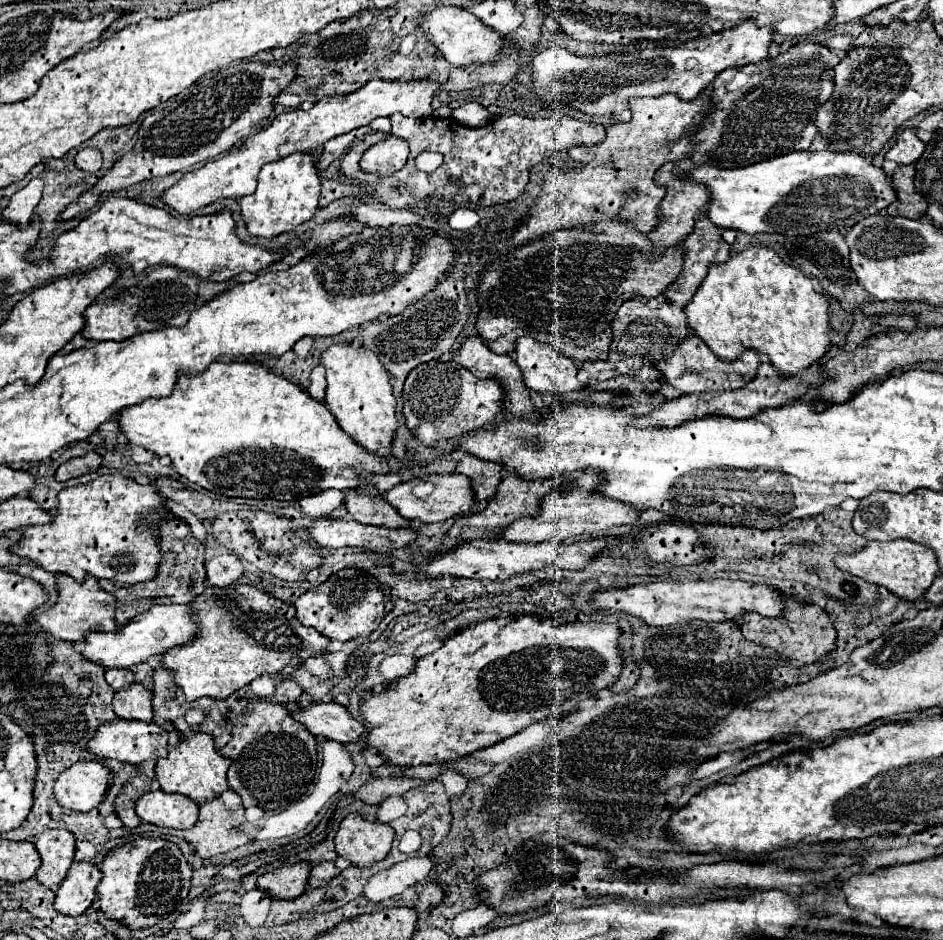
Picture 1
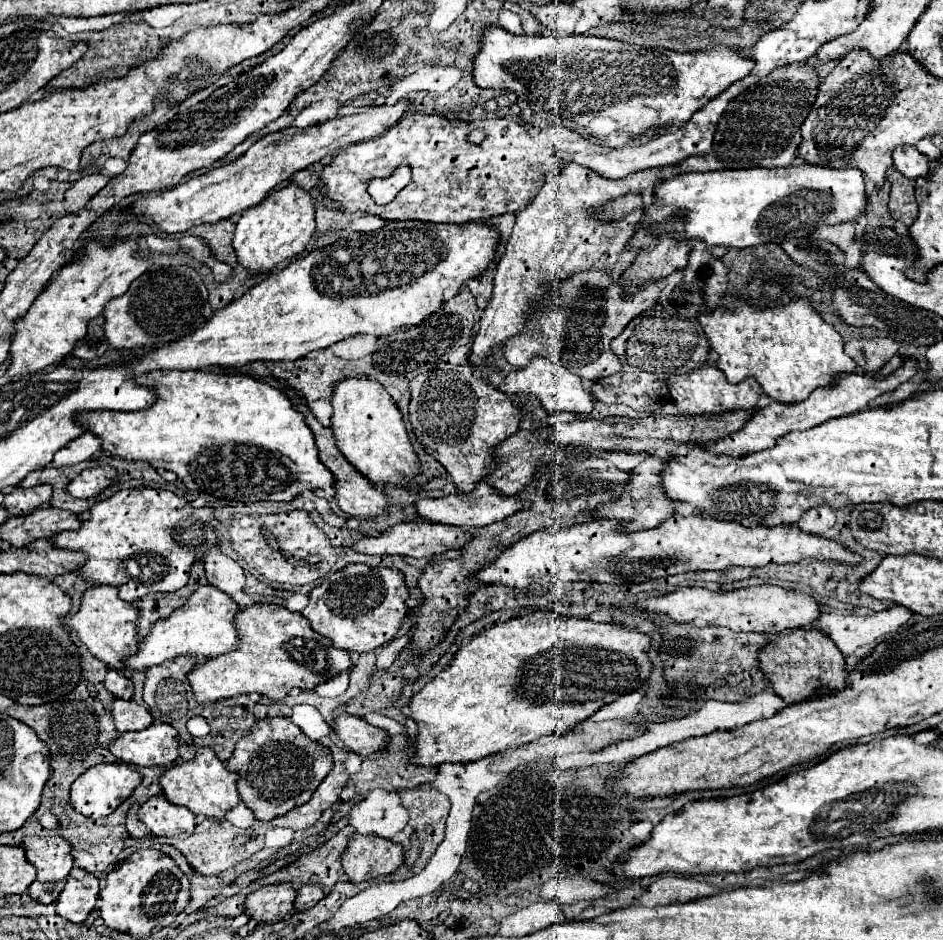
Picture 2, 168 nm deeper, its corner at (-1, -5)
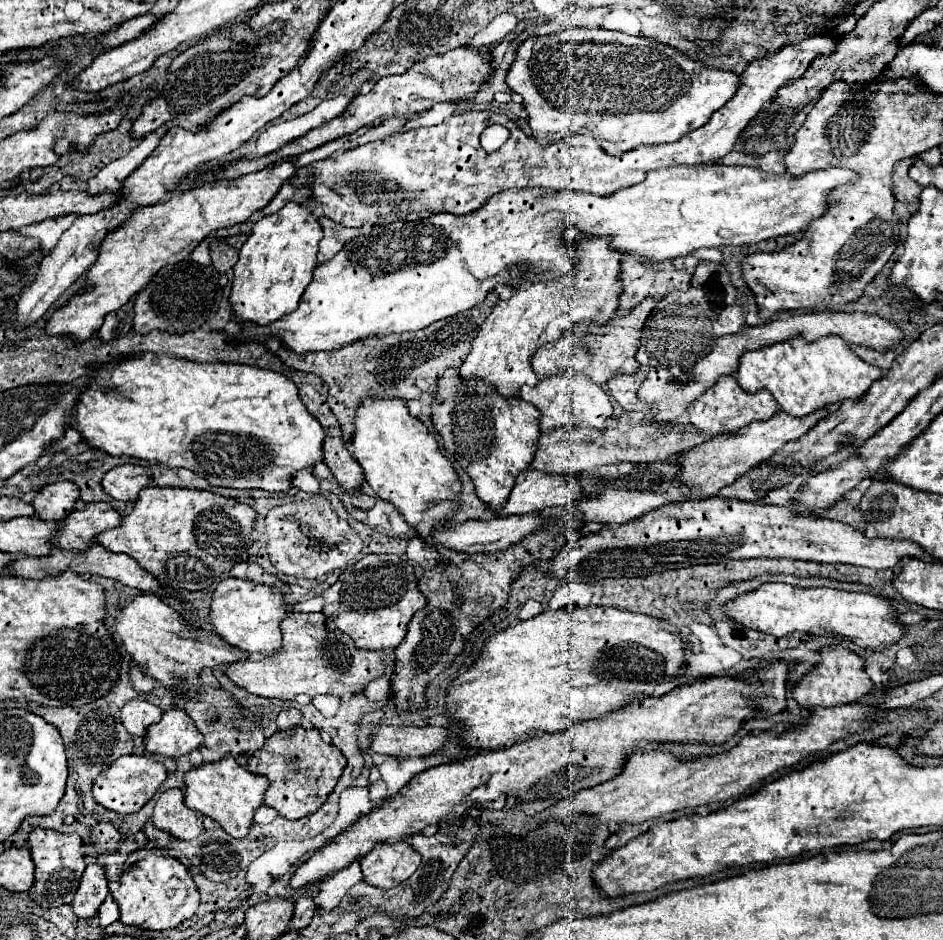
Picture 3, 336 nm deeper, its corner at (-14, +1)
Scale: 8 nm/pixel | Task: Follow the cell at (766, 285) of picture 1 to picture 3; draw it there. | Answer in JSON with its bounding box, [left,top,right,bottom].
[737,335,883,417]

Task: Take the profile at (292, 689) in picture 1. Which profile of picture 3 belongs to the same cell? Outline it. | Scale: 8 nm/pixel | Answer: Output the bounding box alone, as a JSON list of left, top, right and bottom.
[275,709,303,733]

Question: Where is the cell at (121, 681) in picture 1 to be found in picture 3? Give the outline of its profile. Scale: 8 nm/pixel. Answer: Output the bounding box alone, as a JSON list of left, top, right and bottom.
[129,665,157,693]

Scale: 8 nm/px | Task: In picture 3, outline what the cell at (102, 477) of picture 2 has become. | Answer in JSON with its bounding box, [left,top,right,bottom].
[101,465,151,503]

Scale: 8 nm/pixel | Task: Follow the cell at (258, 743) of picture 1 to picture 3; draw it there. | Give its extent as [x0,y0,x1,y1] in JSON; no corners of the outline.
[247,727,347,819]

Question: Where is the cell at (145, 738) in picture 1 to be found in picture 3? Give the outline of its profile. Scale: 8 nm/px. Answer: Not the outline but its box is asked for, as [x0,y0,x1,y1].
[145,707,203,757]

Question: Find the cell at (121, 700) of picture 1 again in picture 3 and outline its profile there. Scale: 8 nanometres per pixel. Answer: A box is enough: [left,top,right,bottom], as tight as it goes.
[121,699,161,737]

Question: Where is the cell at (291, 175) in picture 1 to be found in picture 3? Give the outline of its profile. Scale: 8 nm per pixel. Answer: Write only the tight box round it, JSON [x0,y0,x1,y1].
[229,201,323,327]

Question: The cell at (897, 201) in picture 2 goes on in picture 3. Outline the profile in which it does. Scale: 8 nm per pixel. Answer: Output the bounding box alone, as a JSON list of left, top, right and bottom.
[893,159,921,213]

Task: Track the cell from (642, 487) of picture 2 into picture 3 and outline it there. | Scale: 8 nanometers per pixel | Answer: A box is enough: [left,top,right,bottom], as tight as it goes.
[677,409,829,499]

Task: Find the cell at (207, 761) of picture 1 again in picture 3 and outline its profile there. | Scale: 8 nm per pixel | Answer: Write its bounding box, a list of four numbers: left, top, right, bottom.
[185,757,267,839]

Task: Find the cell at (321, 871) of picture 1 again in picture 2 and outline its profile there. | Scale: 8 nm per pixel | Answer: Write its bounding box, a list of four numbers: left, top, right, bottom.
[294,883,324,911]

